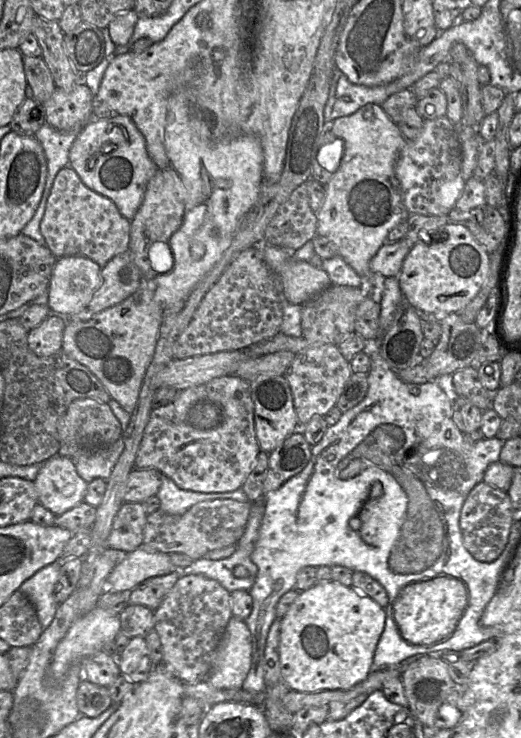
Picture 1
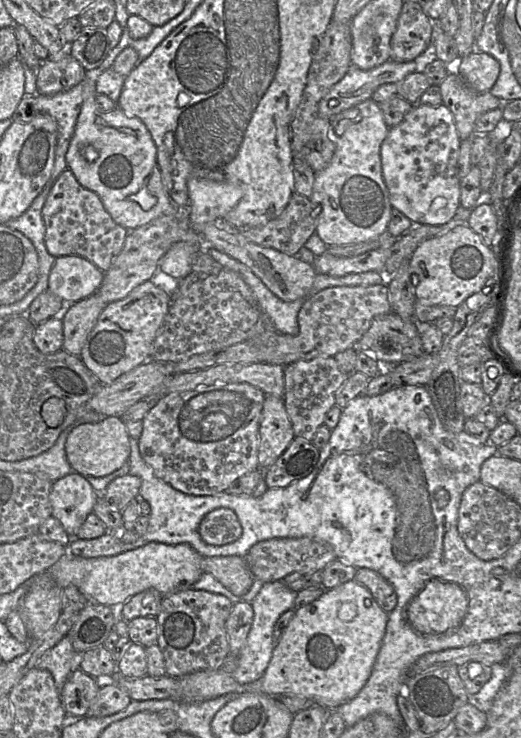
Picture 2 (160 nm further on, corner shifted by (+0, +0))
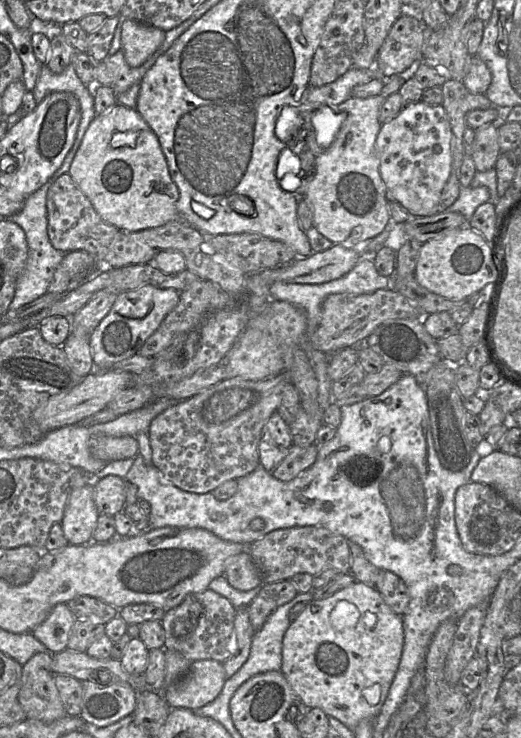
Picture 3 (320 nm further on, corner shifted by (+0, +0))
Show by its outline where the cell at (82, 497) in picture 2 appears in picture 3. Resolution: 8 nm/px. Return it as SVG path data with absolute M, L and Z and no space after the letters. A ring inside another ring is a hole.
M87 484L72 491L68 498L61 526L71 545L93 542L92 536L99 517L93 494L93 484Z

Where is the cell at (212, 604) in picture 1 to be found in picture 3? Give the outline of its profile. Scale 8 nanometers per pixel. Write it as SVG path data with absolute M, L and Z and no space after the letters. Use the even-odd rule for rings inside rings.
M207 588L188 595L178 606L165 612L161 623L165 633L164 649L181 653L189 661L212 659L223 663L232 654L236 608L224 596Z

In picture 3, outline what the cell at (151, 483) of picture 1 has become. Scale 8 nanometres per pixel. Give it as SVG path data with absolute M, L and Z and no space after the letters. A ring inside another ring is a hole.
M109 475L93 481L94 502L99 514L115 516L126 506L126 480Z

